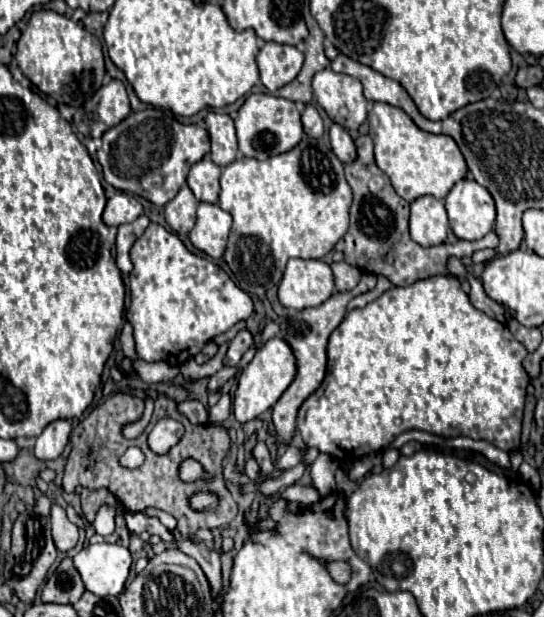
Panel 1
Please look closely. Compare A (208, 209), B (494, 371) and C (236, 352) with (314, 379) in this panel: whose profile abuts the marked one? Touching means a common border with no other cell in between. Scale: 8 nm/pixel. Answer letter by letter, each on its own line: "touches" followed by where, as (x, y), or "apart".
A: apart
B: touches (325, 371)
C: apart

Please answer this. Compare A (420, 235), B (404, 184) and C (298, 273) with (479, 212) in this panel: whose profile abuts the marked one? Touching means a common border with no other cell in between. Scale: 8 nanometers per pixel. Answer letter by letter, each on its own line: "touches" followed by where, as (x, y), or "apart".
A: touches (446, 214)
B: touches (454, 184)
C: apart

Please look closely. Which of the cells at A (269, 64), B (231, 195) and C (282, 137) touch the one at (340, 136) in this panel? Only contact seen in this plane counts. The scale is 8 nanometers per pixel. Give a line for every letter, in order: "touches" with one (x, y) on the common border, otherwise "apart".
A: apart
B: touches (334, 152)
C: apart

